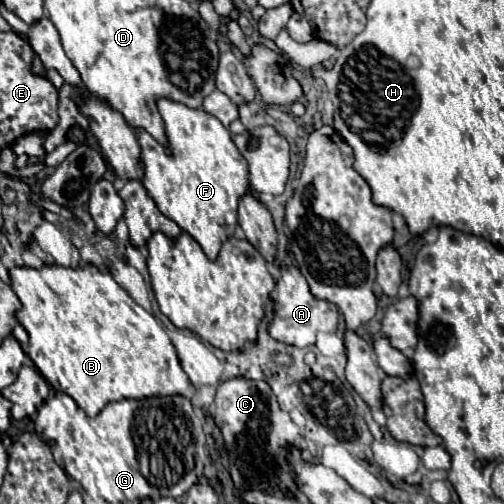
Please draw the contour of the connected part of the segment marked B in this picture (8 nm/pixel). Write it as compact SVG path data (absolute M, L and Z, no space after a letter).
M44 265L42 269L14 267L10 271L12 289L18 295L22 309L16 313L20 325L30 335L28 357L42 373L42 377L56 389L70 395L88 417L96 417L106 403L120 399L144 397L172 397L184 395L190 379L184 373L176 347L166 329L114 281L108 271L94 265L86 267L60 267Z

